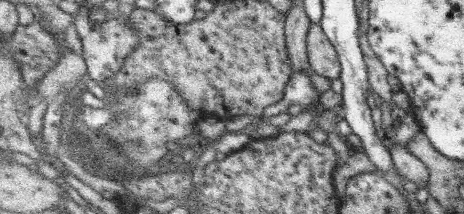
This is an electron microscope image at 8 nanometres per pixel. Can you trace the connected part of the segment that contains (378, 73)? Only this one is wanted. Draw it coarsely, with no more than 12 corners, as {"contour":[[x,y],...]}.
{"contour":[[368,30],[360,32],[371,88],[388,104],[395,92],[388,69],[371,47]]}

